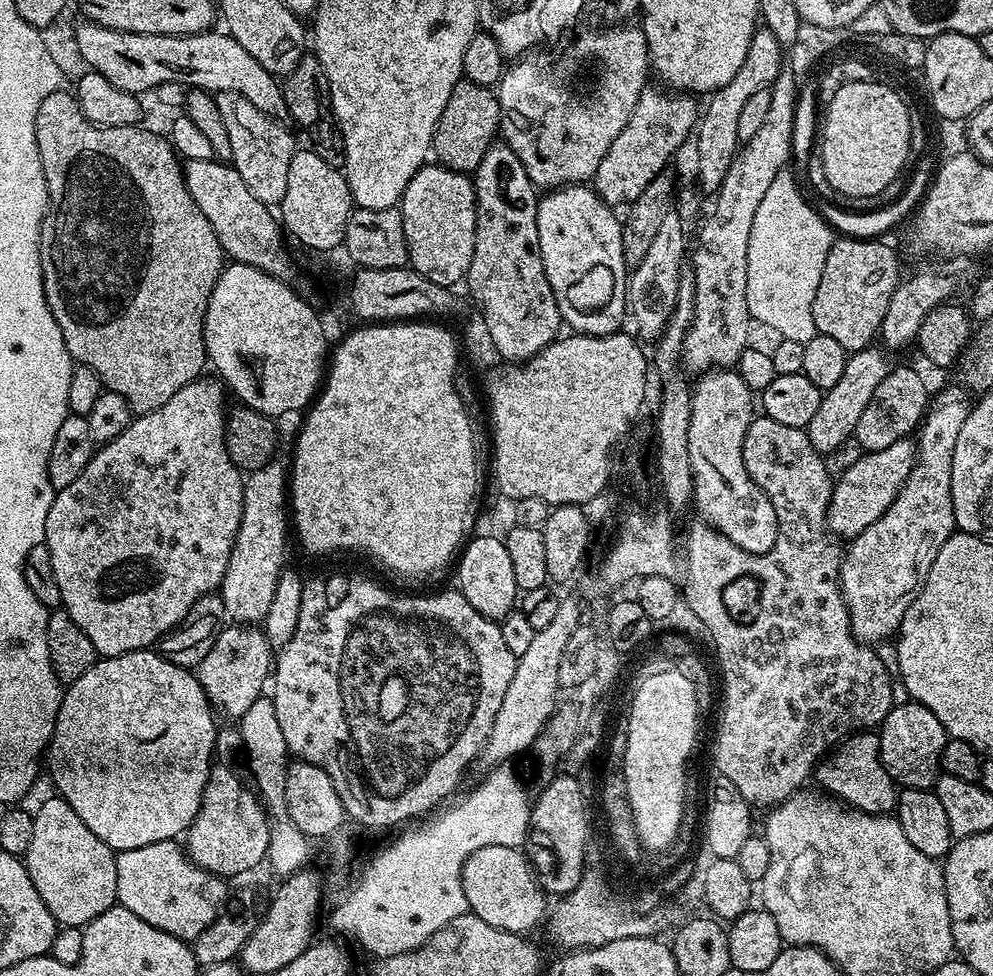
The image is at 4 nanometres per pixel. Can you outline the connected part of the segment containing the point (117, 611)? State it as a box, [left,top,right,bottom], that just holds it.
[44,378,245,657]

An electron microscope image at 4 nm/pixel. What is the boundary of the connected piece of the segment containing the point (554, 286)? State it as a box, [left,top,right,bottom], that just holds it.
[536,184,630,336]

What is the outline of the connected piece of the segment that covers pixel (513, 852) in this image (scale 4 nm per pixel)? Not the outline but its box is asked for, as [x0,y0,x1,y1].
[462,846,550,934]

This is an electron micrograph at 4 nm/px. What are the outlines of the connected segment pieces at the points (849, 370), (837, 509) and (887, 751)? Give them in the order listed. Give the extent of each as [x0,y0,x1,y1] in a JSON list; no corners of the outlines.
[[807,346,890,454],[828,438,916,542],[880,702,949,789]]

